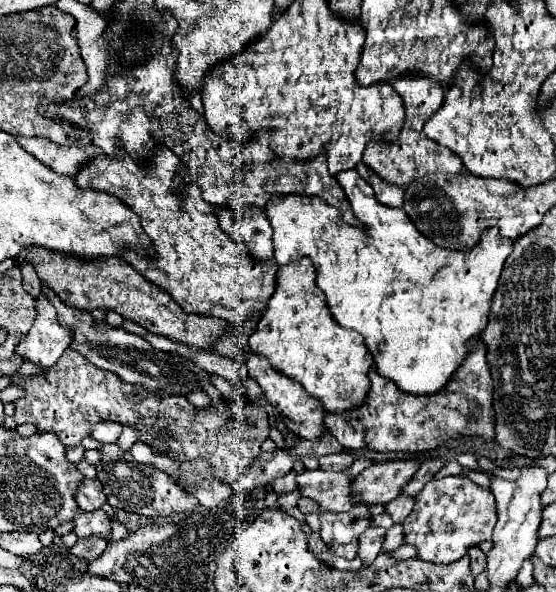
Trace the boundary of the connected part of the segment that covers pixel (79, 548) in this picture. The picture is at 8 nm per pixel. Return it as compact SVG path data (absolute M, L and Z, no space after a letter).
M92 535L90 539L78 539L76 541L76 545L70 549L76 557L80 557L80 559L88 559L88 561L92 561L92 559L96 559L98 555L102 555L102 551L106 549L106 541L104 539L98 539L98 535Z

